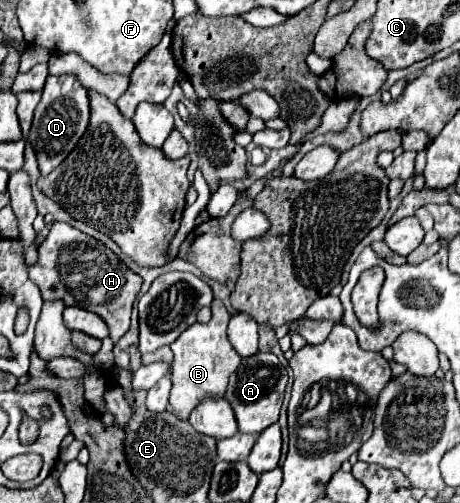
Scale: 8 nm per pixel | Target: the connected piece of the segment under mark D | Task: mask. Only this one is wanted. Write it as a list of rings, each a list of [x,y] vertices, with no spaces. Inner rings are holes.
[[[74,74],[48,76],[42,90],[42,100],[34,112],[32,130],[28,136],[28,142],[34,146],[42,174],[50,174],[72,152],[72,148],[78,144],[78,140],[82,138],[86,130],[88,116],[90,116],[88,90],[78,82],[78,78]]]

